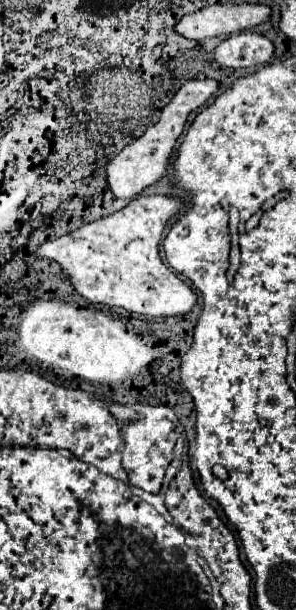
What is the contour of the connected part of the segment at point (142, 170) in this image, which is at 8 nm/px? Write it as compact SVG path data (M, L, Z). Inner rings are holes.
M215 79L187 81L175 93L175 97L169 101L169 105L163 107L159 121L153 127L149 127L135 143L127 145L119 155L115 155L111 159L111 163L107 165L107 185L115 193L115 197L119 197L119 199L133 199L145 187L149 187L149 185L157 183L161 177L165 177L167 167L169 167L169 157L171 157L171 153L175 149L175 143L177 143L179 135L185 129L187 115L197 111L201 105L205 105L211 99L211 95L217 93L219 87L221 87L221 83L215 81Z

